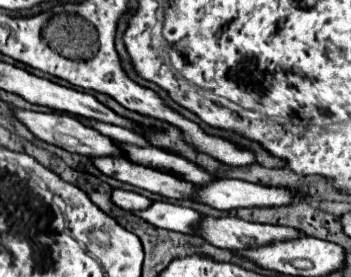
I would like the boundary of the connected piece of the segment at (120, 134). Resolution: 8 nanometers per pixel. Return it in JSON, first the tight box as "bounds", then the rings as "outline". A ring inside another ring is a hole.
{"bounds":[74,116,150,146],"outline":[[[74,116],[86,124],[90,124],[94,130],[98,130],[100,134],[112,138],[112,140],[118,140],[118,142],[128,142],[128,144],[136,144],[136,146],[150,146],[142,136],[136,136],[134,130],[128,130],[128,128],[122,128],[122,126],[114,126],[114,124],[106,124],[106,122],[96,122],[96,120],[88,120],[88,118],[80,118],[80,116]]]}

